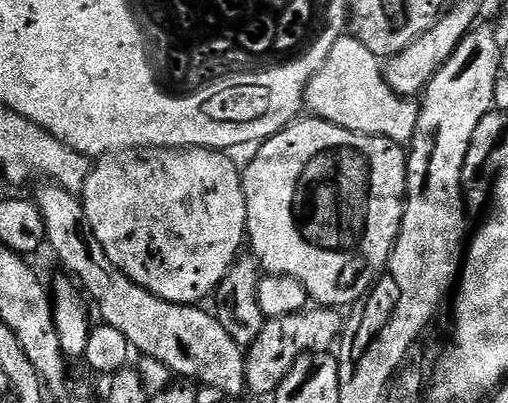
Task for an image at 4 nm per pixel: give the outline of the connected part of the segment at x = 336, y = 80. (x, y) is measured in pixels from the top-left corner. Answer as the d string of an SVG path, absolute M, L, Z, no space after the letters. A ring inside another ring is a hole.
M343 35L333 44L323 67L313 73L305 89L308 112L322 121L372 137L386 137L396 145L408 146L415 135L418 106L391 91L385 82L382 62L352 35Z

